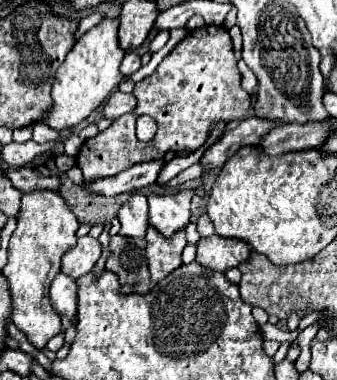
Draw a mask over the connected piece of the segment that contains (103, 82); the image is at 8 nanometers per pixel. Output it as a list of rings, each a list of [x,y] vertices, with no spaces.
[[[104,19],[94,29],[84,33],[56,71],[56,81],[52,87],[52,107],[48,109],[46,117],[40,119],[40,123],[52,127],[54,131],[64,131],[80,125],[98,105],[102,105],[110,91],[124,81],[125,76],[120,73],[122,59],[124,51],[118,45],[116,19]]]

